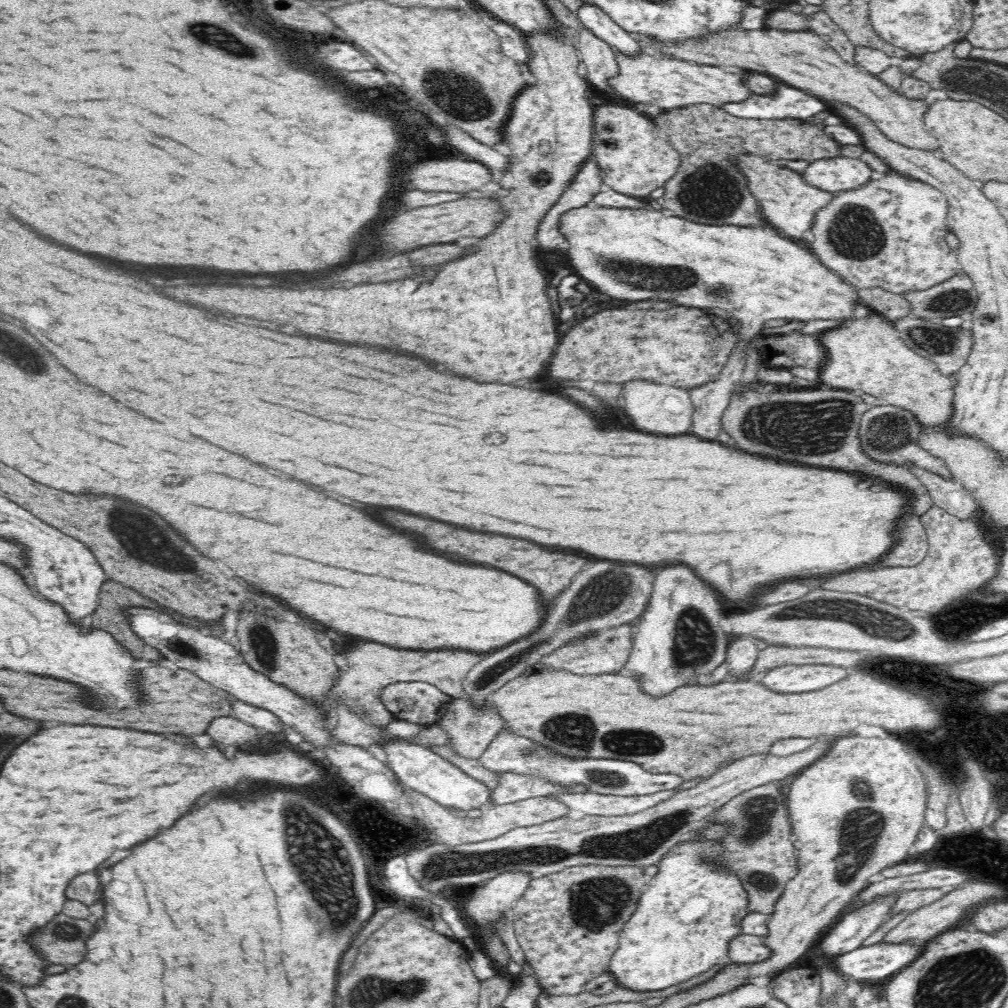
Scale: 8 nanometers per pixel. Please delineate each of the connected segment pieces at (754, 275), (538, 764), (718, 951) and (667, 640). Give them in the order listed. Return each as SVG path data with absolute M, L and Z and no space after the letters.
M584 206L566 212L561 218L559 229L570 242L570 246L562 252L566 252L566 258L570 258L574 270L600 290L593 290L587 296L585 301L588 302L583 303L582 307L588 309L573 309L577 318L589 318L584 316L593 316L604 309L629 307L638 300L648 298L674 300L676 304L694 308L722 308L730 314L734 314L734 308L744 308L744 316L733 318L741 322L738 327L739 338L746 343L758 334L762 324L768 320L852 320L856 318L856 306L860 304L858 290L854 286L822 266L810 250L776 236L770 228L760 230L745 226L704 226L682 220L678 216L664 218L664 214L658 210L650 212Z
M506 728L501 730L479 760L482 766L492 772L531 774L559 782L563 786L583 784L598 794L640 796L672 790L678 788L683 782L682 777L677 774L654 774L633 762L612 759L570 759L570 757L558 755L526 737L514 735Z
M708 819L704 825L691 827L690 831L691 838L680 841L675 850L670 849L662 856L658 862L658 872L648 880L646 890L638 898L634 914L617 934L619 947L610 959L608 971L615 976L620 987L630 990L662 990L697 977L716 964L731 963L728 956L729 942L742 933L741 920L751 910L749 894L746 894L740 878L720 870L727 868L721 856L725 851L724 838L730 834L730 829L723 822Z
M666 566L656 578L651 598L638 620L633 623L632 650L625 668L632 672L640 689L651 698L664 698L674 694L682 686L701 686L700 677L710 676L718 666L727 660L727 648L732 636L726 630L724 620L720 618L720 604L716 594L700 582L694 572L686 566Z

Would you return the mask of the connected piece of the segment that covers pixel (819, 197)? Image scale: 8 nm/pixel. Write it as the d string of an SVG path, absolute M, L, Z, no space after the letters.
M734 154L730 161L738 167L738 171L746 177L746 184L758 201L762 216L778 228L784 236L802 238L806 230L810 230L810 224L815 213L821 210L822 206L833 200L835 194L820 190L808 184L801 173L790 170L788 167L780 167L768 158L756 154Z

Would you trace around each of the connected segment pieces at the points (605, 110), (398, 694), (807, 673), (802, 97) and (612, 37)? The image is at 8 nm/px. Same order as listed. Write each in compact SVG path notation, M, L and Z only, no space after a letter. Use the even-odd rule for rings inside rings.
M598 106L594 112L594 134L592 157L596 158L598 166L602 168L604 174L602 178L604 184L620 194L642 198L650 196L657 188L662 188L670 180L678 167L681 165L681 154L672 145L669 138L656 126L650 122L649 116L639 113L635 108L624 108L624 106Z
M397 682L382 690L382 701L393 717L422 725L439 722L452 699L425 682Z
M800 664L796 665L784 665L782 668L776 667L767 671L766 676L761 679L764 686L772 691L778 691L780 693L798 693L798 692L810 692L810 690L818 690L818 688L826 688L838 680L842 680L848 676L848 672L854 672L854 670L848 670L848 667L836 666L832 664Z
M778 84L776 96L752 96L746 102L726 104L723 110L732 116L743 119L761 119L762 121L800 119L805 120L826 112L826 106L816 96L810 96L802 90Z
M582 5L577 14L582 27L590 29L594 36L609 44L615 52L628 57L643 53L638 38L618 26L602 9L592 5Z

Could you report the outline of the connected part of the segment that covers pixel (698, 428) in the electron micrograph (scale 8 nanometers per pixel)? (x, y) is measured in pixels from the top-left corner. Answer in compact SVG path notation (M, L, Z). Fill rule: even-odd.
M744 344L738 345L735 350L716 379L701 387L690 389L690 398L696 406L692 414L692 432L700 438L718 438L722 430L722 412L730 404L730 398L742 380L747 358Z

